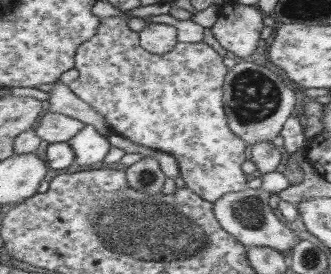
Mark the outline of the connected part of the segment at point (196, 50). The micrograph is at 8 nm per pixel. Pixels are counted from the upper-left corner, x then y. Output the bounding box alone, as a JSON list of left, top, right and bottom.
[70,17,248,204]

